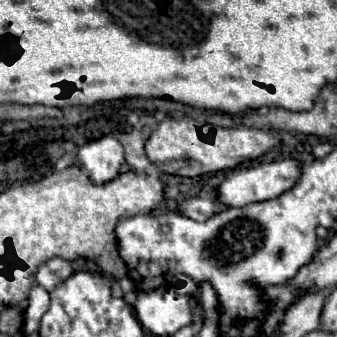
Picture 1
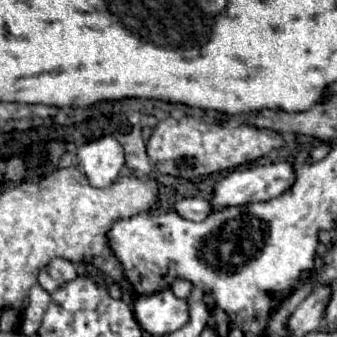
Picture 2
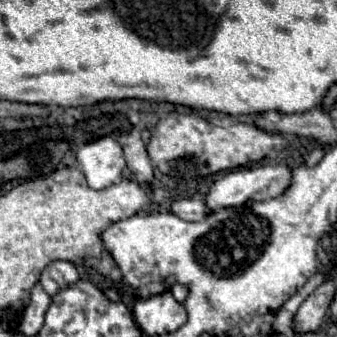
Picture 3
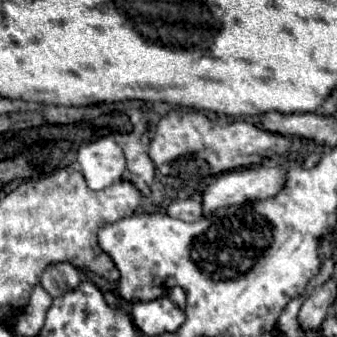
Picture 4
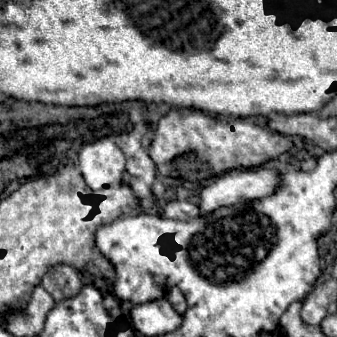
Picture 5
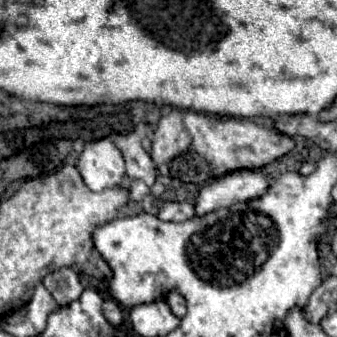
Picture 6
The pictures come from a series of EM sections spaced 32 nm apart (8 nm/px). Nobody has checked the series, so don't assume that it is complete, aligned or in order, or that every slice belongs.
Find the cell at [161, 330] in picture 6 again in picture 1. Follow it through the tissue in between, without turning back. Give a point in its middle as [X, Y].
[163, 312]

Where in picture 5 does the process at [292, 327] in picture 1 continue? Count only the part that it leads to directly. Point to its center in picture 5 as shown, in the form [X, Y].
[319, 305]

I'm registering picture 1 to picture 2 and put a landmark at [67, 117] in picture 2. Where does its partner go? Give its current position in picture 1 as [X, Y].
[67, 117]

